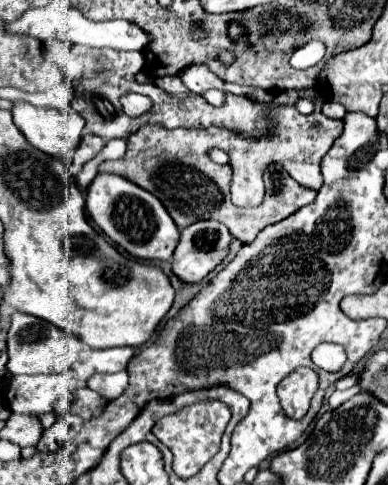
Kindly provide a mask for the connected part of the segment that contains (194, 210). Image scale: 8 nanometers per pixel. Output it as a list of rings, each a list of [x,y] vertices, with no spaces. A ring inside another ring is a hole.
[[[142,126],[138,134],[132,134],[128,138],[126,156],[122,160],[102,162],[98,166],[98,172],[128,178],[136,186],[150,190],[150,194],[154,194],[156,198],[162,198],[166,210],[170,210],[170,216],[180,230],[188,228],[198,220],[218,220],[228,226],[230,234],[244,244],[252,242],[262,228],[288,218],[316,198],[314,190],[298,186],[298,182],[294,182],[294,178],[290,178],[290,174],[286,174],[282,166],[274,164],[264,172],[266,196],[262,206],[234,206],[230,202],[232,168],[212,162],[208,156],[210,148],[204,148],[214,147],[214,130],[222,129],[210,127],[206,130],[162,130],[162,126]]]

